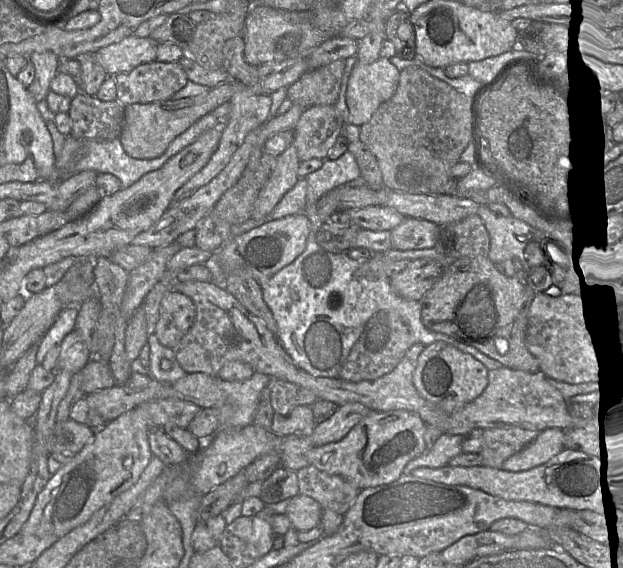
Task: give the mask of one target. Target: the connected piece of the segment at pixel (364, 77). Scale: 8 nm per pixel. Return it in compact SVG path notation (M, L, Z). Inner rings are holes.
M388 59L371 64L356 64L346 89L348 124L357 127L367 123L378 107L395 93L400 72Z

